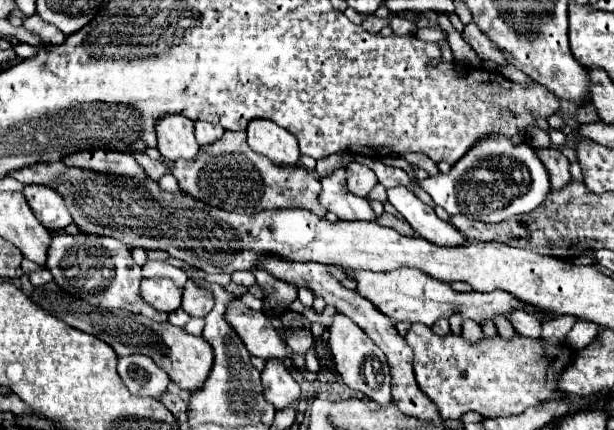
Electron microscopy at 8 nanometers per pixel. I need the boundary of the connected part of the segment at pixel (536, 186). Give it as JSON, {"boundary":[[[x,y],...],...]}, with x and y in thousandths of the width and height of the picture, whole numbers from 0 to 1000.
{"boundary":[[[793,314],[777,328],[738,388],[731,402],[712,402],[708,412],[681,419],[671,384],[655,363],[638,360],[621,370],[632,386],[658,395],[664,409],[678,419],[682,433],[702,453],[708,477],[721,481],[731,500],[757,500],[764,509],[780,509],[793,519],[813,519],[829,509],[832,500],[865,495],[878,481],[891,449],[897,444],[897,426],[884,379],[871,365],[871,351],[858,333],[836,333],[829,319]]]}

